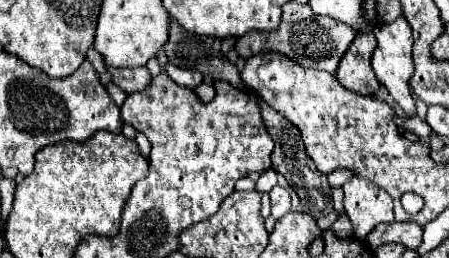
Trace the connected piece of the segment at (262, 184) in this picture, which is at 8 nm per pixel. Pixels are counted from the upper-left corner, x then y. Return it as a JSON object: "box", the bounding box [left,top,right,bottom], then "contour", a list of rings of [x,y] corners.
{"box":[256,168,276,192],"contour":[[[270,168],[266,172],[260,174],[260,178],[256,180],[256,190],[258,192],[270,192],[270,188],[276,186],[276,172]]]}

